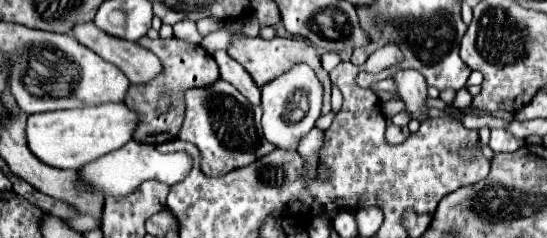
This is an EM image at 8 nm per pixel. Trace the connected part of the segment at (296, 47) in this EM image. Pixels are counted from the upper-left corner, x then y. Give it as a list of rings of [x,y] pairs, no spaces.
[[[240,21],[226,25],[226,29],[232,31],[232,35],[234,35],[230,47],[226,49],[228,55],[230,55],[232,59],[236,59],[236,61],[252,75],[252,79],[256,81],[258,87],[262,87],[262,85],[266,85],[268,81],[272,81],[272,77],[278,77],[280,73],[284,73],[284,69],[288,69],[288,65],[296,65],[296,61],[306,63],[306,65],[310,65],[310,67],[314,69],[316,77],[318,77],[318,79],[322,81],[322,85],[324,85],[324,107],[322,107],[322,113],[330,113],[330,77],[328,77],[328,73],[322,69],[320,53],[312,47],[312,43],[310,43],[308,39],[296,39],[296,37],[280,39],[280,37],[274,37],[274,39],[266,41],[266,39],[262,39],[262,37],[246,37],[246,35],[238,37],[236,31],[242,29],[242,23],[240,23]]]

